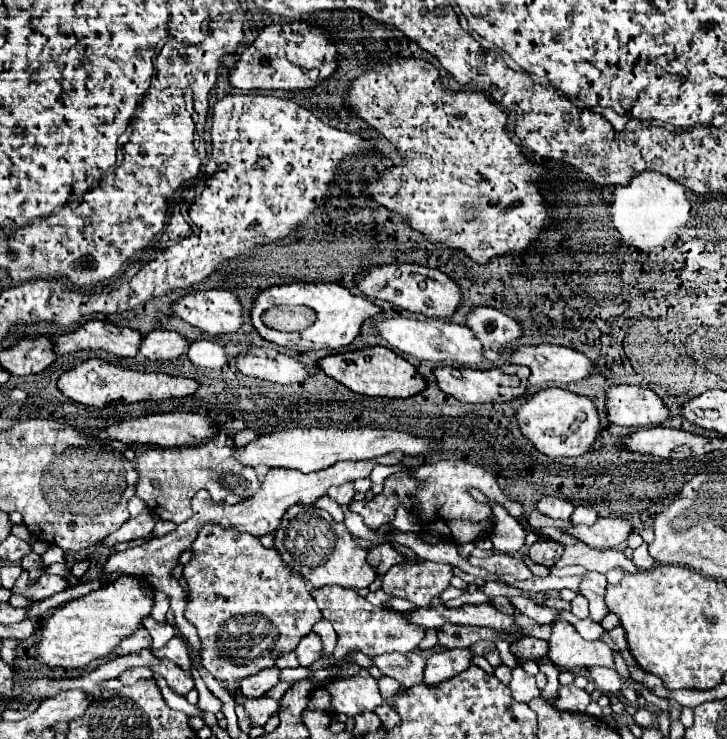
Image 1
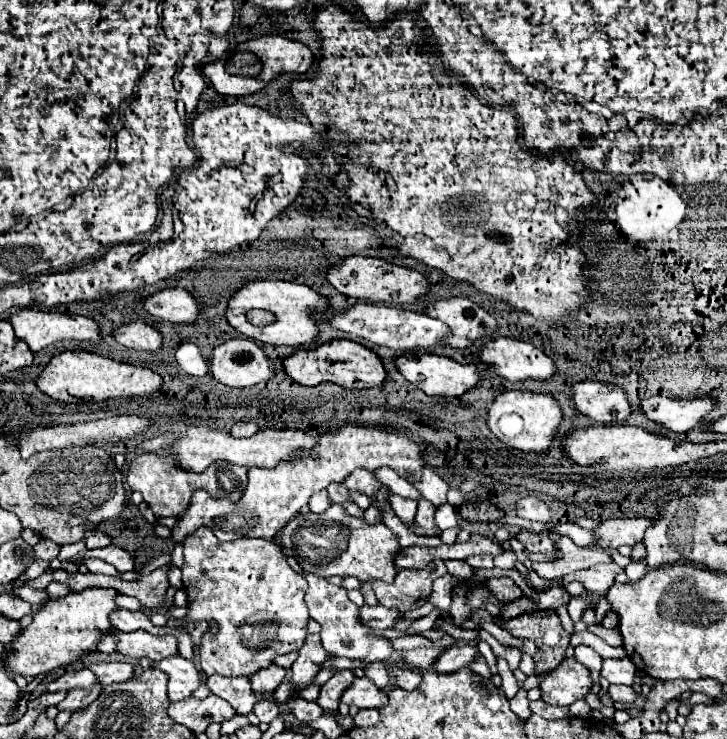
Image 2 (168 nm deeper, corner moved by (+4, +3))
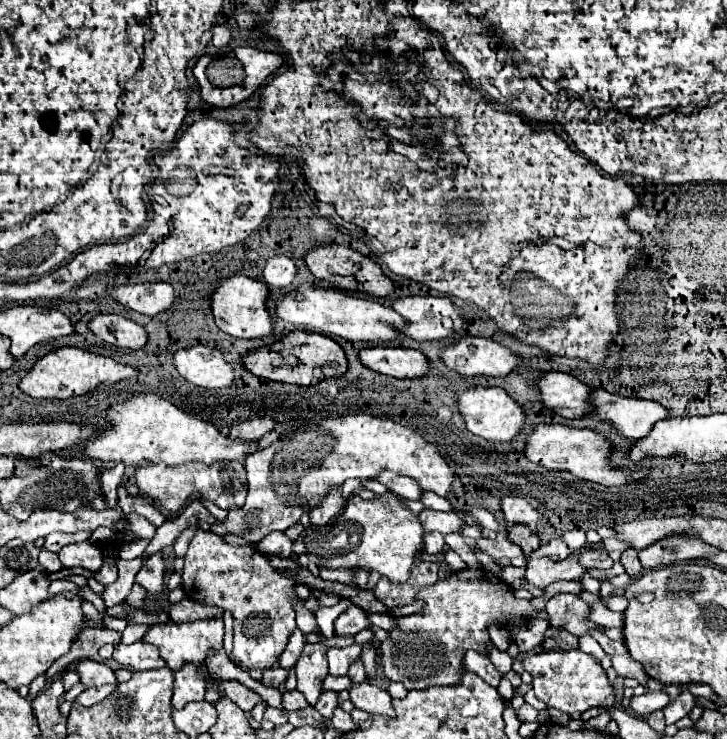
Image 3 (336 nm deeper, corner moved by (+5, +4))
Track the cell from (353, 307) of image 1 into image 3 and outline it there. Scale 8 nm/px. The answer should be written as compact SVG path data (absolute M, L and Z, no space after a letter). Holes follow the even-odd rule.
M232 276L224 280L212 294L212 314L216 326L236 338L268 338L274 332L274 320L266 308L268 300L270 290L266 282L248 276Z

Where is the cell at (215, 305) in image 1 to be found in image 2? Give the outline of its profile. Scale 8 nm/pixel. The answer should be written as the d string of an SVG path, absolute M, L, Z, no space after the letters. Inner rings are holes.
M163 289L143 299L143 309L163 321L193 323L199 317L197 301L185 289Z

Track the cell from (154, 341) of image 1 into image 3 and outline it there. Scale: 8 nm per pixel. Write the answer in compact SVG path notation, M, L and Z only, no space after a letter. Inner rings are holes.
M100 314L90 322L90 330L102 338L108 344L140 350L148 342L148 332L136 324L134 320L128 320L118 314Z

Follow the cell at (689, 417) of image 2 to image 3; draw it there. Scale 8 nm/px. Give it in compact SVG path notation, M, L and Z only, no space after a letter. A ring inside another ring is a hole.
M594 390L592 402L596 408L596 416L612 422L626 438L640 440L654 428L654 422L662 418L670 418L670 410L660 402L642 400L642 398L626 398L618 394L610 394L606 390Z

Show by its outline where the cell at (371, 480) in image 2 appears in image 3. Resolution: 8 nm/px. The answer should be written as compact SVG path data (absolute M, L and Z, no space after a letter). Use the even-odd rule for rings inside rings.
M382 470L382 474L378 474L378 478L374 478L374 480L380 482L380 484L384 484L390 492L394 492L394 494L398 494L398 496L402 496L402 498L420 500L422 488L420 488L412 478L406 478L406 476L400 476L400 474Z

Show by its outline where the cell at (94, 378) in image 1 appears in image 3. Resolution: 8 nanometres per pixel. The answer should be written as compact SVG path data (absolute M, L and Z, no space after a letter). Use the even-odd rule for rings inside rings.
M66 346L66 348L58 348L54 352L48 352L44 358L40 358L36 362L36 366L22 378L20 388L24 394L28 394L32 398L64 400L64 398L72 398L72 396L82 396L100 384L116 384L120 380L130 380L136 376L138 376L138 370L132 366L120 364L106 356L92 354L88 350Z

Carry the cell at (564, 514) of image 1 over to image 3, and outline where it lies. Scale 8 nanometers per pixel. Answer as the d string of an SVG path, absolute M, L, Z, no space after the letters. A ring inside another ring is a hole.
M502 498L502 512L508 524L536 524L540 514L524 498Z

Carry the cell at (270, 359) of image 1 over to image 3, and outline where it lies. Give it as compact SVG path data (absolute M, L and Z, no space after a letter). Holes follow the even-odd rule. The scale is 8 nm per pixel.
M192 346L174 354L178 372L192 384L202 388L226 388L234 384L234 368L222 350L208 346Z

